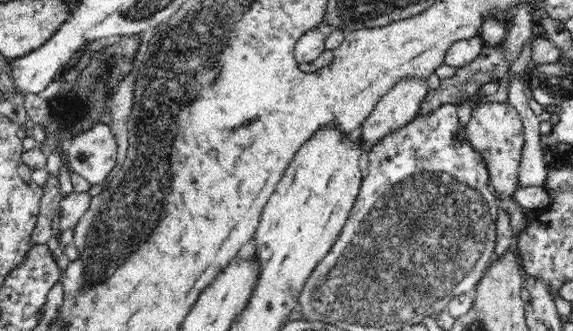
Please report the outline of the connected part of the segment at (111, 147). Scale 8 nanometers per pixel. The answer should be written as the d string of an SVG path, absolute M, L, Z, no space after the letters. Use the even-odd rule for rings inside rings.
M99 122L88 132L83 132L74 137L65 151L65 161L70 172L75 172L84 177L91 185L105 182L111 169L117 165L118 141L114 136L110 124Z

